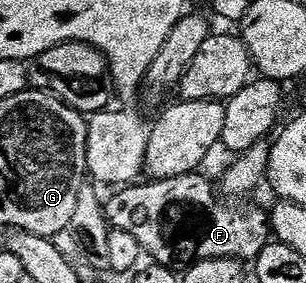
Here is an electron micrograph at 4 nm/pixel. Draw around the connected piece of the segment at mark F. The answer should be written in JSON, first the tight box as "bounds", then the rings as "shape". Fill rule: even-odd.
{"bounds":[105,171,273,267],"shape":[[[196,171],[194,173],[186,173],[185,175],[177,175],[173,179],[161,179],[156,181],[154,179],[144,180],[142,183],[132,183],[126,187],[120,188],[111,198],[106,198],[105,212],[107,214],[107,223],[113,229],[120,229],[121,231],[129,231],[133,235],[133,239],[137,239],[137,243],[141,243],[144,254],[154,264],[166,265],[168,267],[178,266],[178,261],[183,264],[183,267],[190,267],[198,261],[205,260],[237,260],[242,263],[254,262],[257,255],[261,255],[261,251],[266,245],[270,245],[273,240],[271,232],[271,214],[265,208],[262,209],[259,205],[243,205],[247,203],[236,203],[231,199],[224,199],[221,196],[220,190],[211,186],[211,181],[207,177],[202,177],[202,172]]]}

